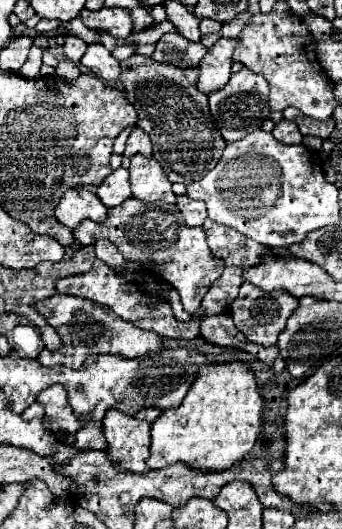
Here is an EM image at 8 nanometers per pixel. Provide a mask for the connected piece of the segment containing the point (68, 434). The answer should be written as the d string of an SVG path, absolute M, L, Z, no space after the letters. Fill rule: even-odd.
M52 385L52 387L44 389L36 397L36 401L44 405L46 417L50 417L50 421L52 421L54 435L60 437L60 441L66 443L66 445L74 443L76 429L83 427L84 423L90 419L90 417L74 417L72 407L70 407L70 403L66 399L66 391L60 385Z

